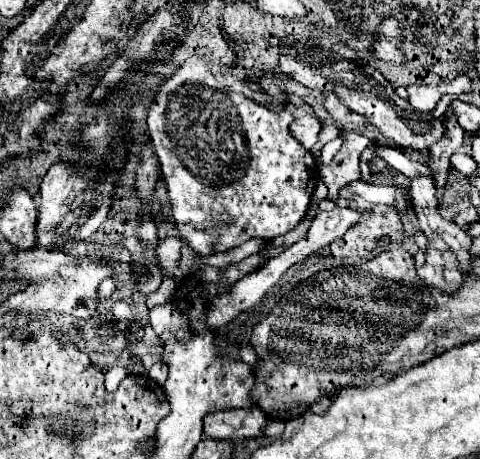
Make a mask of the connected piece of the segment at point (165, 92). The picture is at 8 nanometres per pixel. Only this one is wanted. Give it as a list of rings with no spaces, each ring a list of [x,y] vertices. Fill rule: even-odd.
[[[190,57],[162,83],[148,113],[148,131],[162,165],[174,225],[182,241],[188,243],[196,255],[222,253],[254,237],[272,239],[284,235],[304,219],[320,175],[312,153],[290,135],[288,127],[292,121],[290,111],[272,113],[242,93],[222,89],[204,57]]]

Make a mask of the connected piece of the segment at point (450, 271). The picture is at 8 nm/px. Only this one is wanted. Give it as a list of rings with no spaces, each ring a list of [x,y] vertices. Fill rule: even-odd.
[[[434,237],[428,241],[426,263],[418,269],[418,277],[424,283],[440,287],[446,293],[458,291],[464,279],[452,249],[440,237]]]

